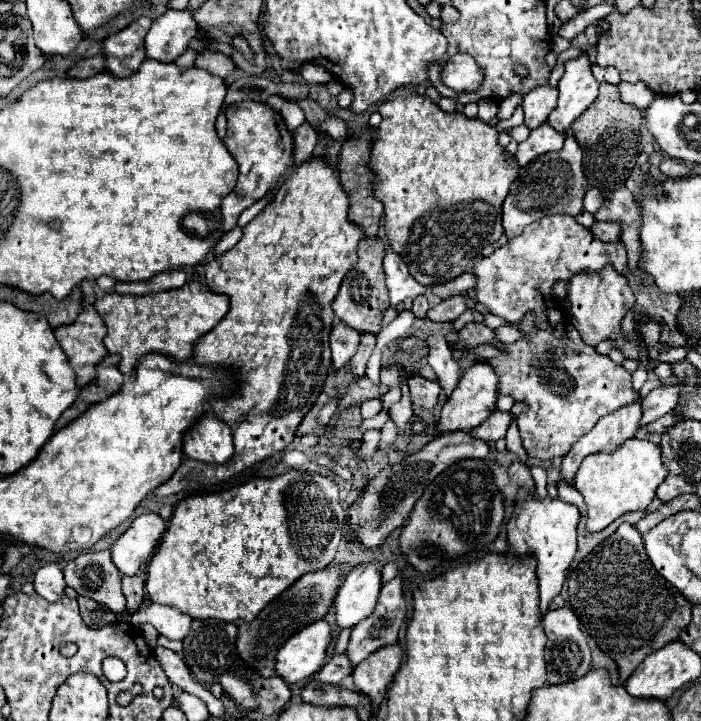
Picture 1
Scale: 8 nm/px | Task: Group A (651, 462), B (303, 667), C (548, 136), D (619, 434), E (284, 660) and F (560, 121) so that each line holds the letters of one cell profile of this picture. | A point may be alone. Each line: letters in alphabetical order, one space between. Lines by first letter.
A
B E
C
D
F

